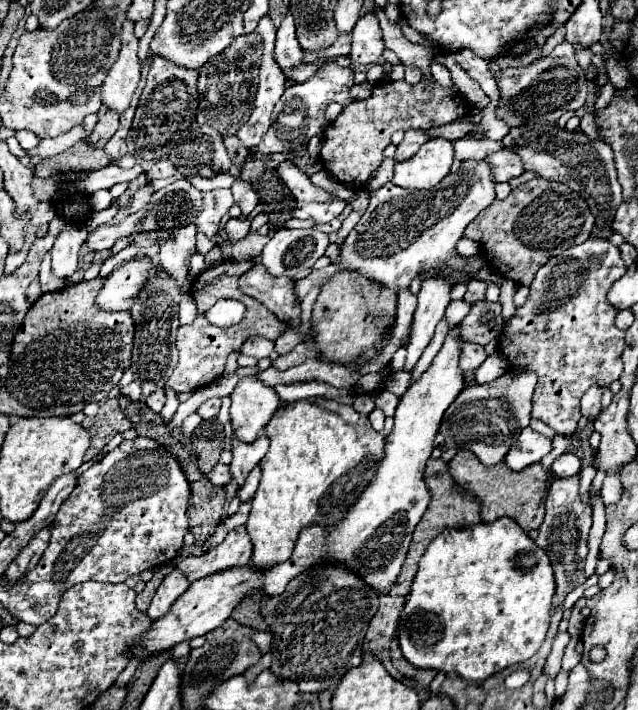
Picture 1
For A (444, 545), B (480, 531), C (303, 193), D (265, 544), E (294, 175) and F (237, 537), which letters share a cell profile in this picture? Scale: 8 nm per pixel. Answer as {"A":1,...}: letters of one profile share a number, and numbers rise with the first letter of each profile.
{"A":1,"B":1,"C":2,"D":3,"E":2,"F":4}

